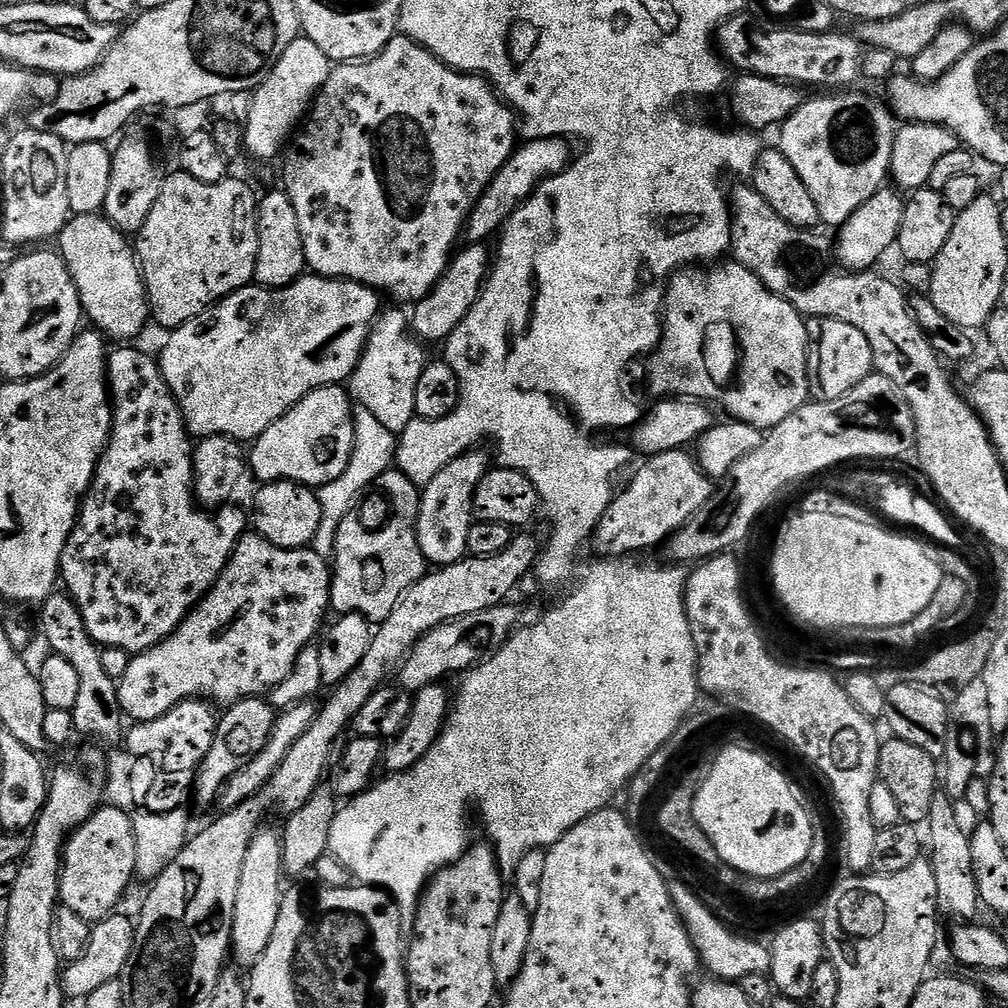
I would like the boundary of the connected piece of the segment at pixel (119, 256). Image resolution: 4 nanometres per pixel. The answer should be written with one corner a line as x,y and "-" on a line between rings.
103,214
73,215
58,237
58,251
74,278
74,286
80,295
80,306
85,317
92,319
91,327
112,342
132,342
136,335
150,324
148,291
144,289
144,273
136,259
135,247
128,244
129,237
119,232

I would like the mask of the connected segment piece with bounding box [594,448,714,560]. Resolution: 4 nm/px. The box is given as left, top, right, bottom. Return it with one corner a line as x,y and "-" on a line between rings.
679,448
649,456
632,476
624,489
613,495
606,514
598,522
594,533
596,556
606,560
632,558
636,552
656,548
665,543
702,506
706,506
714,491
714,481
700,468
700,461
691,451

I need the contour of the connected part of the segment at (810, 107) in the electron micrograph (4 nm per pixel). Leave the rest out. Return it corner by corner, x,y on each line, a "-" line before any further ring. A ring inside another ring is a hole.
844,90
839,94
816,94
813,100
805,99
789,120
779,129
778,147
786,154
790,166
798,170
798,178
806,182
806,190
814,197
821,221
832,230
839,229
858,206
862,206
875,192
885,187
890,176
890,154
894,154
894,138
898,127
895,115
883,103
871,100
856,90

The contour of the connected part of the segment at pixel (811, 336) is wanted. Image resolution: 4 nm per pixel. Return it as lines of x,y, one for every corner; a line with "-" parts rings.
813,316
807,321
808,326
808,391
813,401
834,402
862,378
873,375
872,351
870,342
866,342
866,334
858,330
858,326
850,326
850,322
838,322
838,318
822,318

